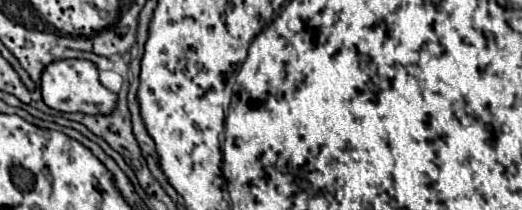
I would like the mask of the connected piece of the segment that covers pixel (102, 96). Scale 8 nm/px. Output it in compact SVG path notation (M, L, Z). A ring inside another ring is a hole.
M58 60L42 72L42 98L60 112L110 114L116 108L116 92L104 88L98 80L98 68L90 60Z

